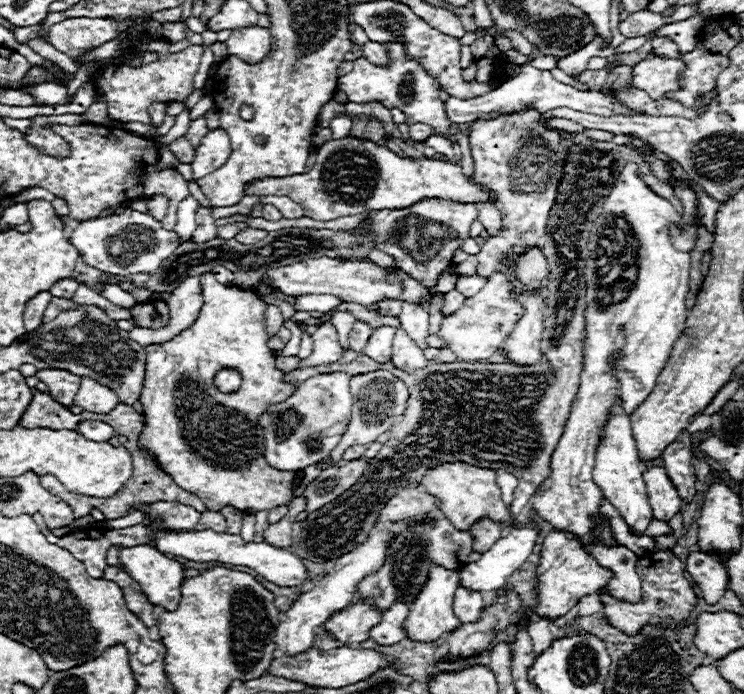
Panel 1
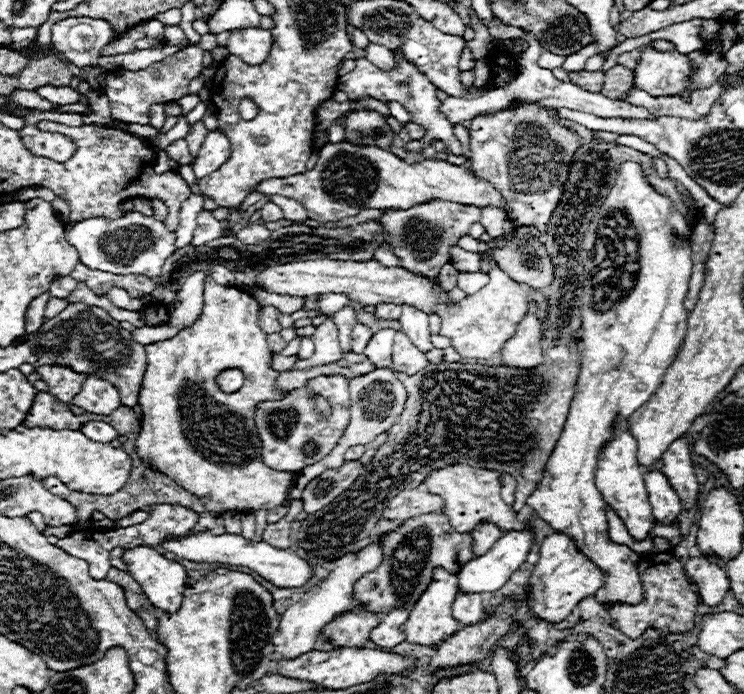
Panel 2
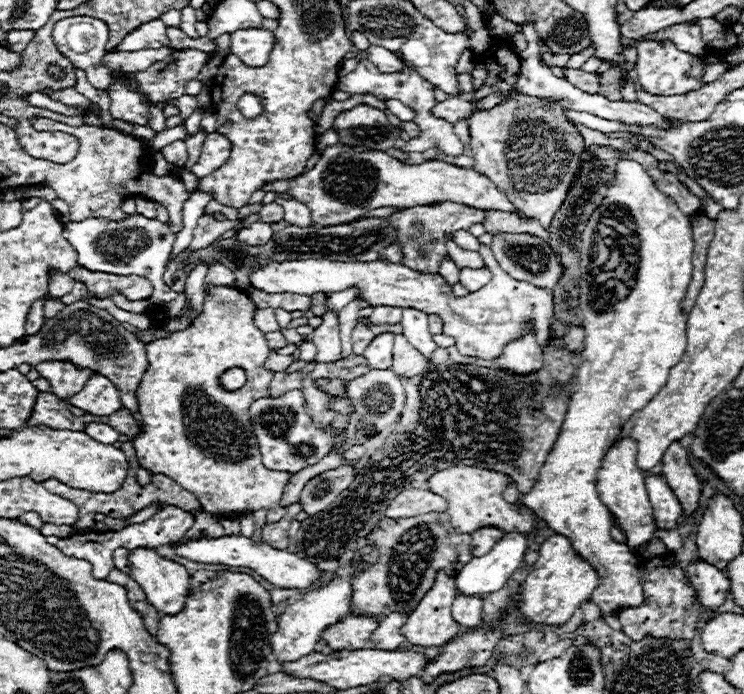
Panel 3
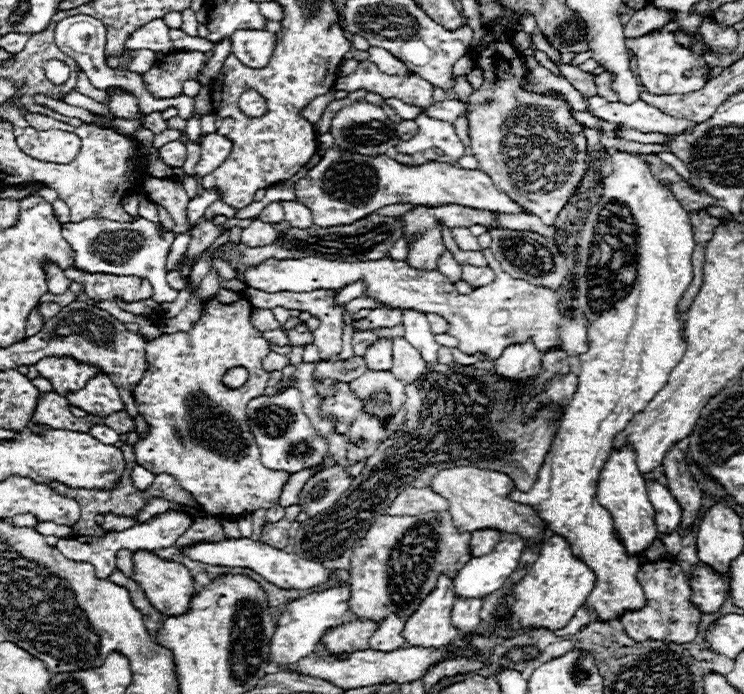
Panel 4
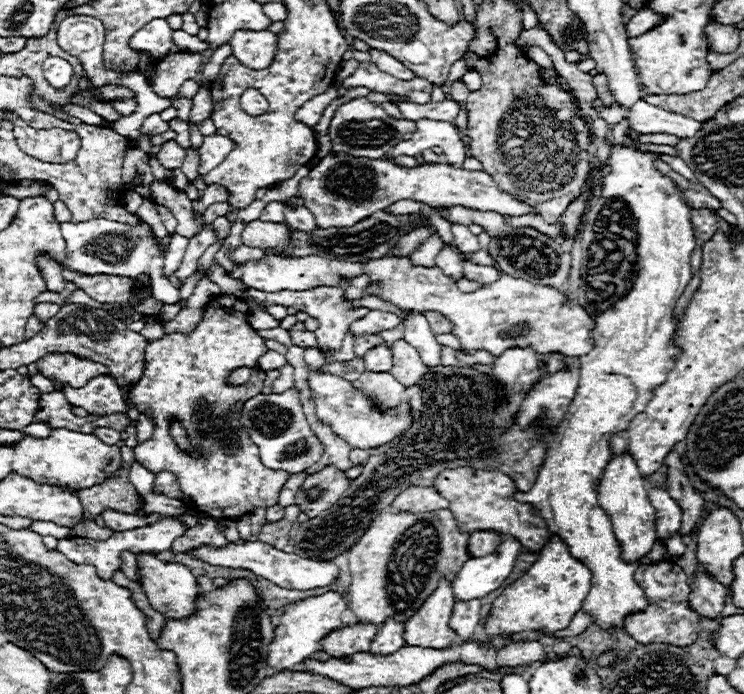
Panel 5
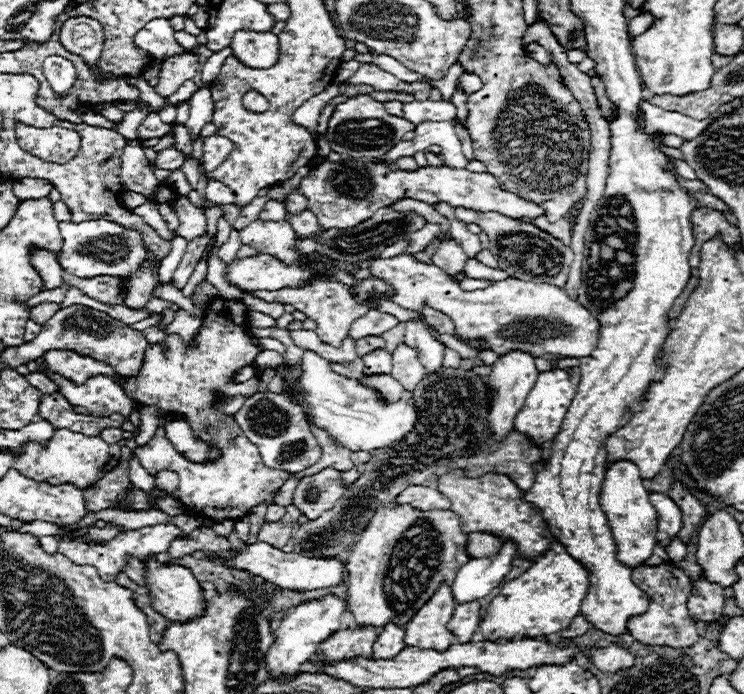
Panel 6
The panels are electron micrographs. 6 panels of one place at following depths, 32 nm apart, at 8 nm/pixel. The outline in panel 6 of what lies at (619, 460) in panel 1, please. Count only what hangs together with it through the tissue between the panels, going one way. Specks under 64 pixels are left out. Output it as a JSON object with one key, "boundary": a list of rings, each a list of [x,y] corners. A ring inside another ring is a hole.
{"boundary":[[[622,460],[612,464],[612,468],[608,468],[600,492],[600,504],[612,528],[612,538],[618,548],[618,562],[624,562],[624,566],[628,568],[642,566],[652,556],[656,546],[658,518],[648,496],[650,494],[644,488],[644,480],[640,478],[636,464]]]}

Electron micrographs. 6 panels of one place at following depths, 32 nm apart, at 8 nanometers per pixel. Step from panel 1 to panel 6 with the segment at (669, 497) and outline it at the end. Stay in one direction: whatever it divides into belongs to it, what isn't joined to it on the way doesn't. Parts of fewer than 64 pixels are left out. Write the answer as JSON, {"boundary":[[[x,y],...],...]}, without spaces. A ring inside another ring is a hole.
{"boundary":[[[650,494],[650,504],[658,510],[658,546],[664,550],[682,530],[682,512],[666,494]]]}

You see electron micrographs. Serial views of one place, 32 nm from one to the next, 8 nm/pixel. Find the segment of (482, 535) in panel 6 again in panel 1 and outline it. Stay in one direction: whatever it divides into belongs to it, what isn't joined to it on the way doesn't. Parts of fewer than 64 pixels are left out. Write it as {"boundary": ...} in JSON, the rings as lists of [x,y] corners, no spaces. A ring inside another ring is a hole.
{"boundary":[[[482,518],[480,522],[476,522],[470,528],[470,534],[474,538],[472,550],[478,554],[484,554],[486,550],[490,550],[490,546],[494,546],[494,542],[498,538],[502,538],[502,526],[498,522],[492,522],[488,518]]]}

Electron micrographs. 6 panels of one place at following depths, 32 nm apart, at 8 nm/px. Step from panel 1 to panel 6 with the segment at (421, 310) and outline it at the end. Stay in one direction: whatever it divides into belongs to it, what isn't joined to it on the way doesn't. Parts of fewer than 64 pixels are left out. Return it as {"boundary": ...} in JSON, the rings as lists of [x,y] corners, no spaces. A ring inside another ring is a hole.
{"boundary":[[[406,322],[406,344],[418,350],[418,358],[428,374],[442,368],[444,346],[426,330],[422,322]]]}

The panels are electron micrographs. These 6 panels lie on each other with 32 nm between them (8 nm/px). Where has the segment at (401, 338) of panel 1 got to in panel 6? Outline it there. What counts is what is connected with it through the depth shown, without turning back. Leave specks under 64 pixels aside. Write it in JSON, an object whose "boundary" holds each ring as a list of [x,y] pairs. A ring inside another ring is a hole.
{"boundary":[[[400,344],[392,352],[392,374],[390,376],[398,380],[404,386],[404,390],[412,392],[418,386],[418,382],[424,378],[424,374],[426,370],[420,364],[418,354],[410,346]]]}

